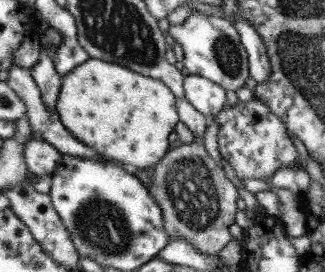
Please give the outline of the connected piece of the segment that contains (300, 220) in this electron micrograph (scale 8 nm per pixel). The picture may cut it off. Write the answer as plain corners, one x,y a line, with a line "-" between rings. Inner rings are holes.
271,188
272,193
275,193
283,206
282,216
280,221
287,230
287,235
291,237
307,236
307,216
301,211
302,202
296,194
288,188

